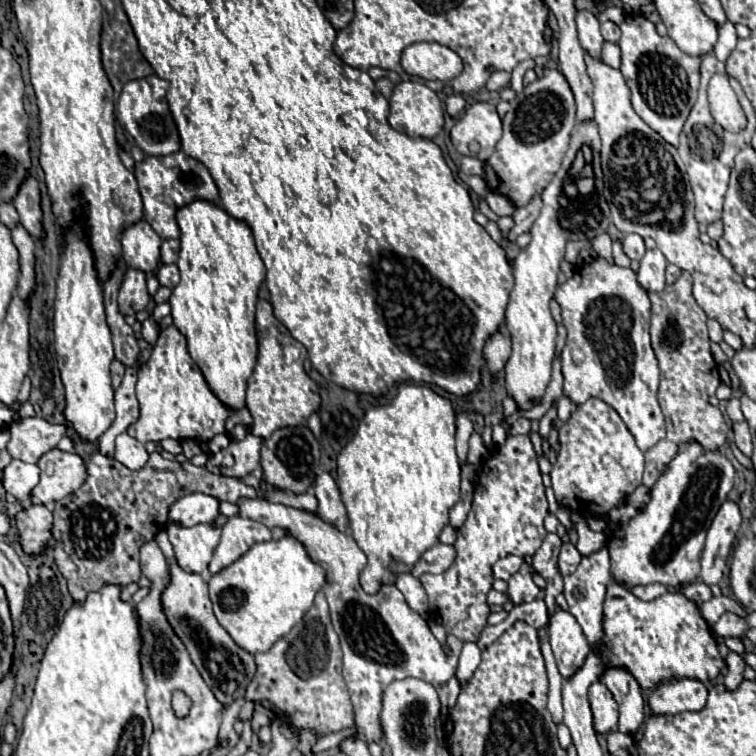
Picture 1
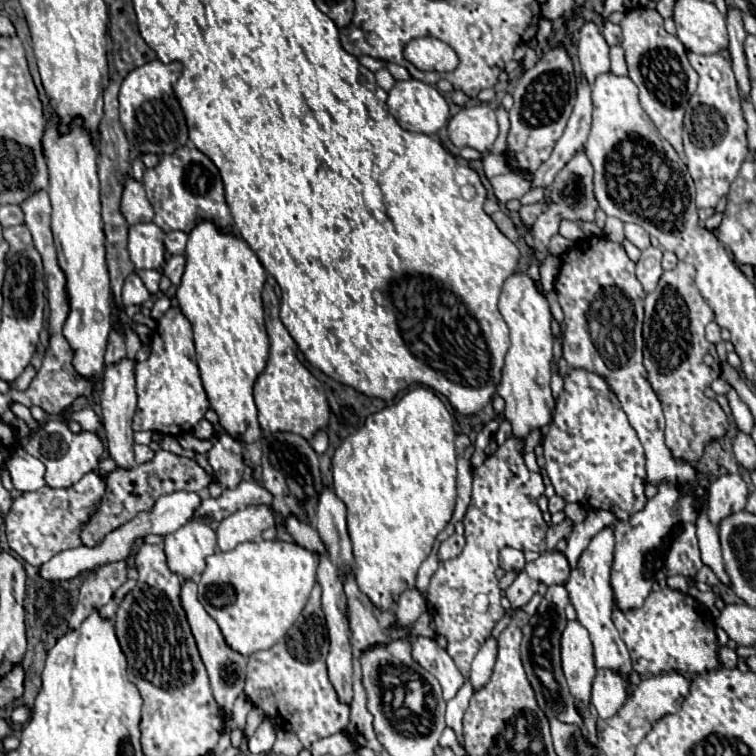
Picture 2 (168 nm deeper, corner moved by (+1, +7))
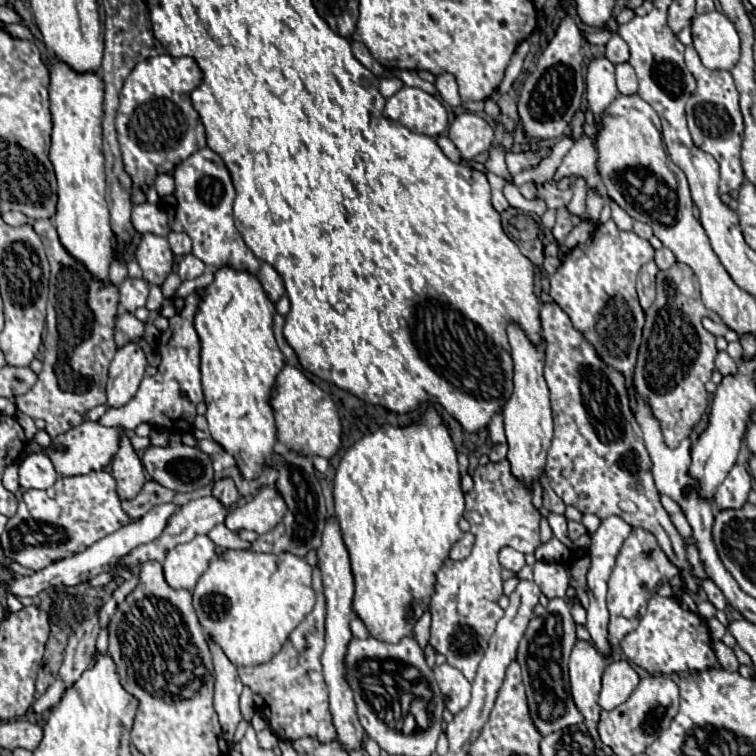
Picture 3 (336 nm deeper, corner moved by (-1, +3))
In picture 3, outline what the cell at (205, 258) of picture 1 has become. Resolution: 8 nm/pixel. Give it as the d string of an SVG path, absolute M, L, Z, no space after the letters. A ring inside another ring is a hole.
M229 265L215 271L213 283L199 289L199 307L195 313L195 331L201 339L201 381L207 405L207 421L211 437L237 459L237 465L245 479L255 479L267 457L273 455L275 447L275 421L269 405L269 391L275 383L277 373L283 369L285 359L273 337L273 315L275 305L263 291L257 275L247 269L233 269Z

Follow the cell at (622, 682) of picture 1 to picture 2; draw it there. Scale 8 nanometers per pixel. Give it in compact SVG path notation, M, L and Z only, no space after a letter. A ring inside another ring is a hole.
M613 527L601 529L589 543L589 547L583 551L579 565L575 571L571 571L571 577L567 581L569 599L577 611L577 621L589 631L591 641L595 643L595 665L597 669L613 669L619 671L623 677L629 677L631 671L631 657L623 643L623 639L617 633L617 627L611 621L613 613L613 591L609 583L609 571L613 563Z

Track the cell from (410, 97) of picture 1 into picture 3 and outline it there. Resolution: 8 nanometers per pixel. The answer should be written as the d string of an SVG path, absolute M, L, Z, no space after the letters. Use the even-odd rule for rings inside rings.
M403 87L399 93L387 99L385 115L413 133L423 133L429 137L437 137L447 129L447 111L443 103L415 87Z

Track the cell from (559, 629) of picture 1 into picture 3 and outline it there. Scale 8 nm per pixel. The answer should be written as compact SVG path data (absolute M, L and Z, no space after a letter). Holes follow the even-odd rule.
M577 639L569 659L571 695L583 717L591 721L599 721L601 713L597 705L597 695L601 689L603 669L605 669L605 659L599 655L599 651L591 643Z

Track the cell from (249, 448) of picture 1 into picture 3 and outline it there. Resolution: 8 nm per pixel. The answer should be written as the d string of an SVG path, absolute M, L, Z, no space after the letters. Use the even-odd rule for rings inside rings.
M219 479L219 481L215 481L215 485L213 485L213 497L217 497L227 507L235 505L239 501L239 493L237 493L235 481L233 479Z

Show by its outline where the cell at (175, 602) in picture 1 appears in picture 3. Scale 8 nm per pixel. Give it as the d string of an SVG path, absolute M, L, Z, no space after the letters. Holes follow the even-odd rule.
M207 637L213 665L215 665L215 711L219 715L223 737L229 743L229 739L235 733L235 727L239 725L241 711L239 711L239 695L243 691L243 683L239 681L237 667L225 657L225 653Z

